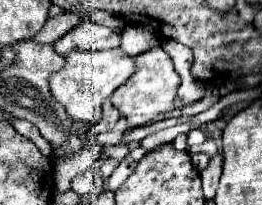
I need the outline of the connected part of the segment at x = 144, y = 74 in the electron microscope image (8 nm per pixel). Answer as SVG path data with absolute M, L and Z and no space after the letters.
M155 45L139 55L135 55L133 59L135 59L135 75L131 75L131 79L127 79L127 83L123 83L123 87L115 89L111 95L111 103L127 117L127 123L129 123L127 127L145 125L145 123L153 121L157 115L175 109L173 97L181 83L181 77L177 75L171 57L165 53L165 49L161 45Z

